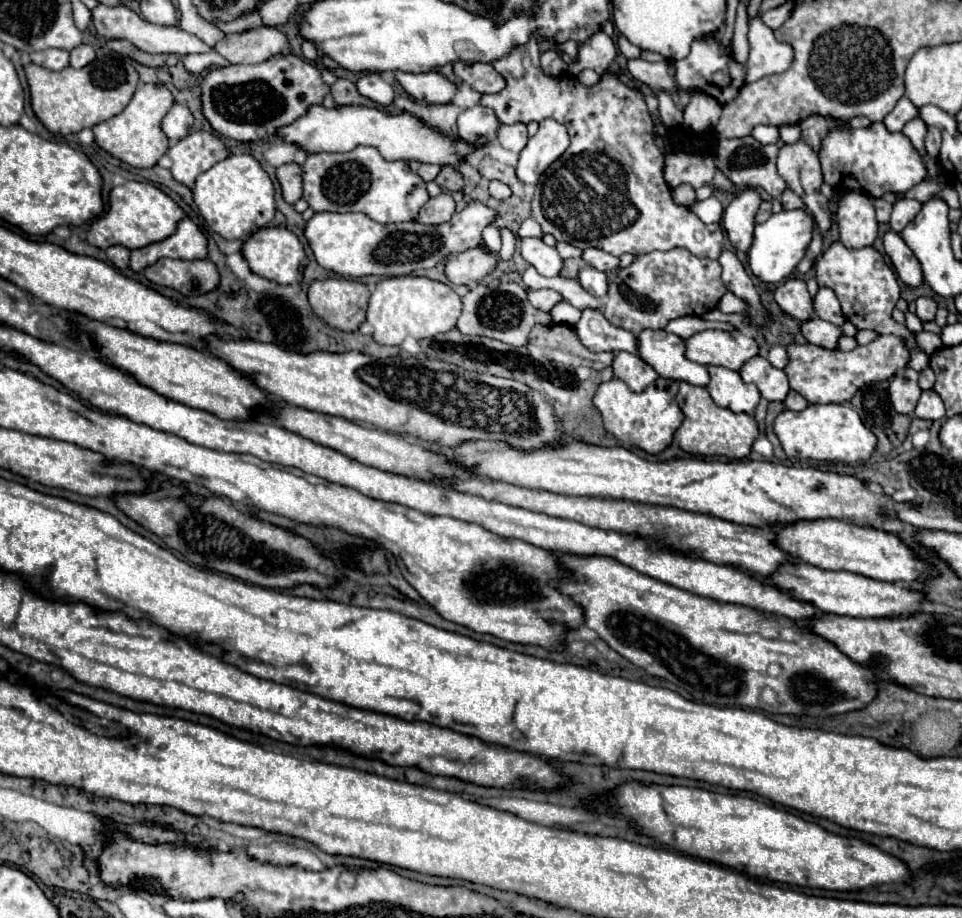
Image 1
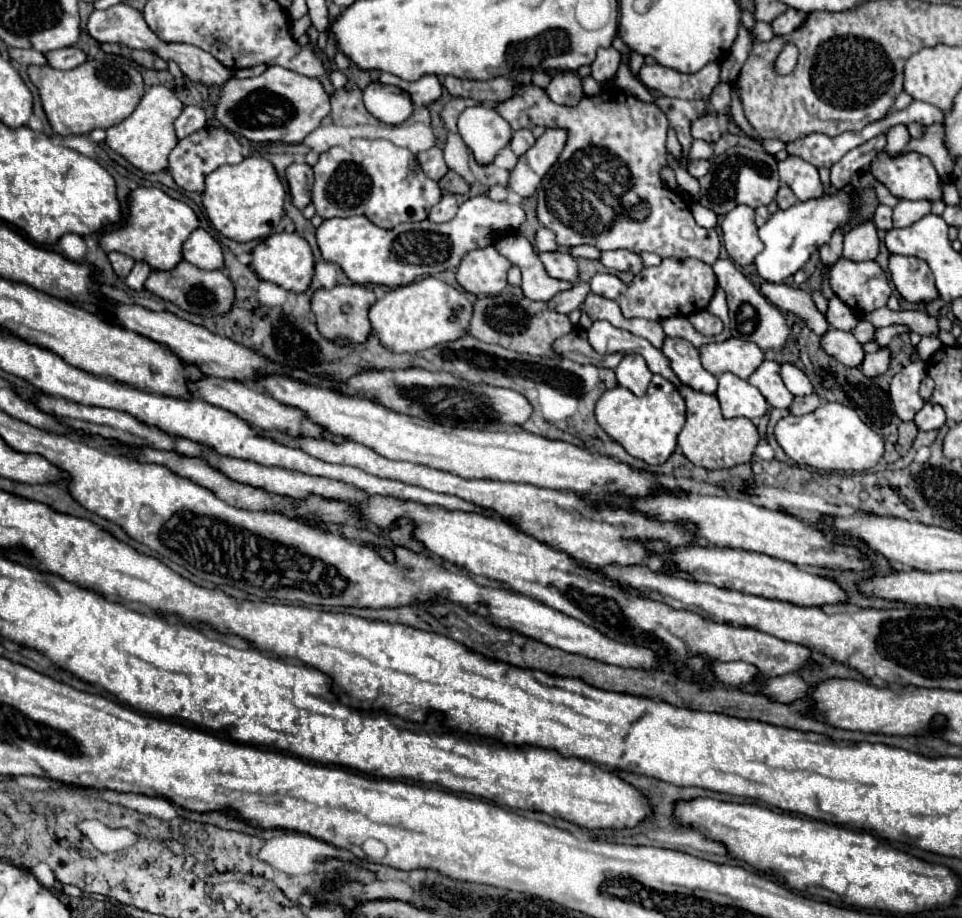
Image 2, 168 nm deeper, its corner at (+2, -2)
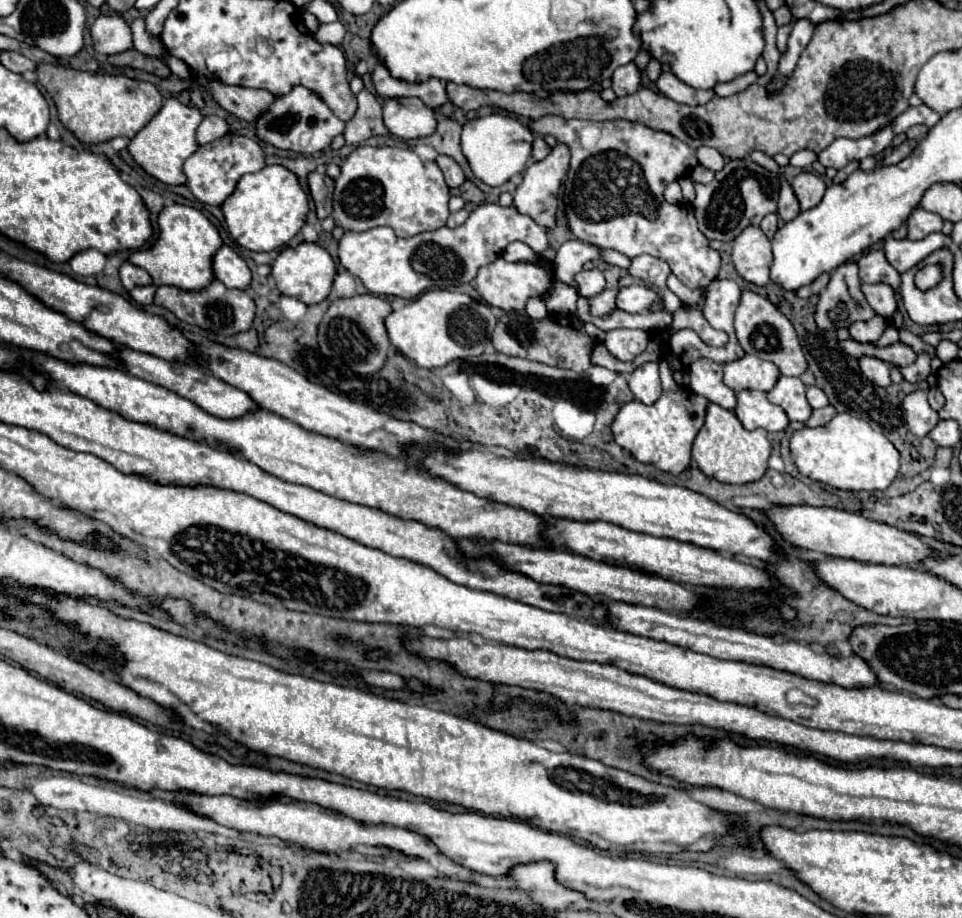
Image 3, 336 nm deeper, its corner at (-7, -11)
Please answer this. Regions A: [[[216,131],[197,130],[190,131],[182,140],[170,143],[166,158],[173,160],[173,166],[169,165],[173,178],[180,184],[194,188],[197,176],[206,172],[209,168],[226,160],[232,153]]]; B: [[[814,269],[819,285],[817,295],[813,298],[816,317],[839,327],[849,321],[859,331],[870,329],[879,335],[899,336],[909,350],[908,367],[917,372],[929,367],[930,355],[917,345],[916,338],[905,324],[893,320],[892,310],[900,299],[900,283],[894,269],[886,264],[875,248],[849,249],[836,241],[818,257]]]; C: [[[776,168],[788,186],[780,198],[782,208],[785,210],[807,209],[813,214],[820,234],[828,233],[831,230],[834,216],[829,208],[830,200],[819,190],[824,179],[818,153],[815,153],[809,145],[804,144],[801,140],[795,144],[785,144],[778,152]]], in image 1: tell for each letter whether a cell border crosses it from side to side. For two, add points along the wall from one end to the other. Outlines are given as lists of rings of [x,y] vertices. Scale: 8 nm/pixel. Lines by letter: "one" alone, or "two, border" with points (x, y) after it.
A: one
B: two, border (819, 287), (826, 286), (836, 295), (842, 313), (847, 320)
C: two, border (788, 186), (804, 203), (806, 208)

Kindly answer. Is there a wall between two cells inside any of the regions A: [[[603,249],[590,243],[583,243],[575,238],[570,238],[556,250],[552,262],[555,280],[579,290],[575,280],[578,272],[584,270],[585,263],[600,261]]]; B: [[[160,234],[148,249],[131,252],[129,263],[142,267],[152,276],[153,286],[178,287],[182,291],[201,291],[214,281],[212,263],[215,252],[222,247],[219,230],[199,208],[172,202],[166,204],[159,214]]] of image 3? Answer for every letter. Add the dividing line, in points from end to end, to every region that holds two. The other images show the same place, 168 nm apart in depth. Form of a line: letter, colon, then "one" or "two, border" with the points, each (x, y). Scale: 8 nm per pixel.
A: one
B: one

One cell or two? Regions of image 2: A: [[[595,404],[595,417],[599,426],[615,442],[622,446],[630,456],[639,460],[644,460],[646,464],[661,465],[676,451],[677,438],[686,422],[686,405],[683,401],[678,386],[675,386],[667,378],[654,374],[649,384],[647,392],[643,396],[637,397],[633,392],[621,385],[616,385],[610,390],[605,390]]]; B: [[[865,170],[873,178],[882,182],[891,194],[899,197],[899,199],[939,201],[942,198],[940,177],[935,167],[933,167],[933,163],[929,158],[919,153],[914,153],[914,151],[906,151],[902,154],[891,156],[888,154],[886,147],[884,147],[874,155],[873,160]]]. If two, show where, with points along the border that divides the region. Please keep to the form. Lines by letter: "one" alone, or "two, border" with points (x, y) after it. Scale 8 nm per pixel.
A: one
B: one

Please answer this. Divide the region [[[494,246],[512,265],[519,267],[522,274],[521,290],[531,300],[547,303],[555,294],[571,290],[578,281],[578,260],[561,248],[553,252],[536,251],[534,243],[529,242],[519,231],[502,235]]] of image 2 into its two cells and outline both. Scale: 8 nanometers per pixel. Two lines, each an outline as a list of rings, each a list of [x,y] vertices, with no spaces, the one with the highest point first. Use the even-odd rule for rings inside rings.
[[[519,231],[502,235],[494,246],[512,265],[519,267],[522,274],[521,290],[531,300],[547,303],[555,294],[575,286],[566,280],[550,278],[537,256],[534,243],[529,242]]]
[[[558,248],[553,252],[537,251],[545,272],[550,278],[566,280],[573,284],[578,281],[578,260],[569,255],[567,251]]]

